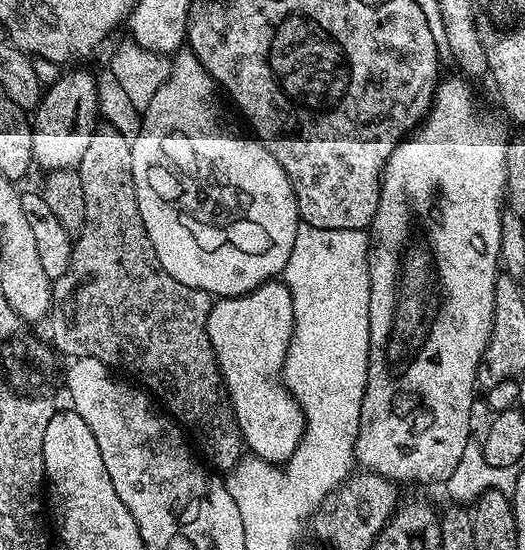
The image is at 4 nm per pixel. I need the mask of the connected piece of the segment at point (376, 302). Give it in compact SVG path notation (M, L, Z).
M439 81L438 88L434 92L434 104L430 107L429 114L421 119L420 125L407 137L405 140L395 146L394 151L390 153L390 158L386 162L386 167L382 170L382 187L378 193L378 207L376 208L376 216L372 223L372 231L374 230L374 243L369 243L368 257L370 260L370 359L368 360L368 376L366 377L366 391L364 392L364 400L362 401L362 411L360 412L360 424L358 425L358 439L356 440L356 448L354 449L354 457L359 467L363 466L363 471L369 472L371 475L389 480L391 483L399 484L398 482L438 482L445 483L446 479L452 476L452 472L456 472L456 464L460 464L460 460L464 456L464 448L471 445L470 438L470 413L474 410L474 390L476 391L476 383L478 380L478 366L482 362L482 354L486 351L486 345L490 339L490 331L494 328L494 285L498 283L498 275L500 273L501 256L501 218L504 211L504 199L506 193L506 141L508 135L501 130L494 122L489 122L488 119L478 116L476 112L476 104L474 102L474 90L466 82L446 82Z

